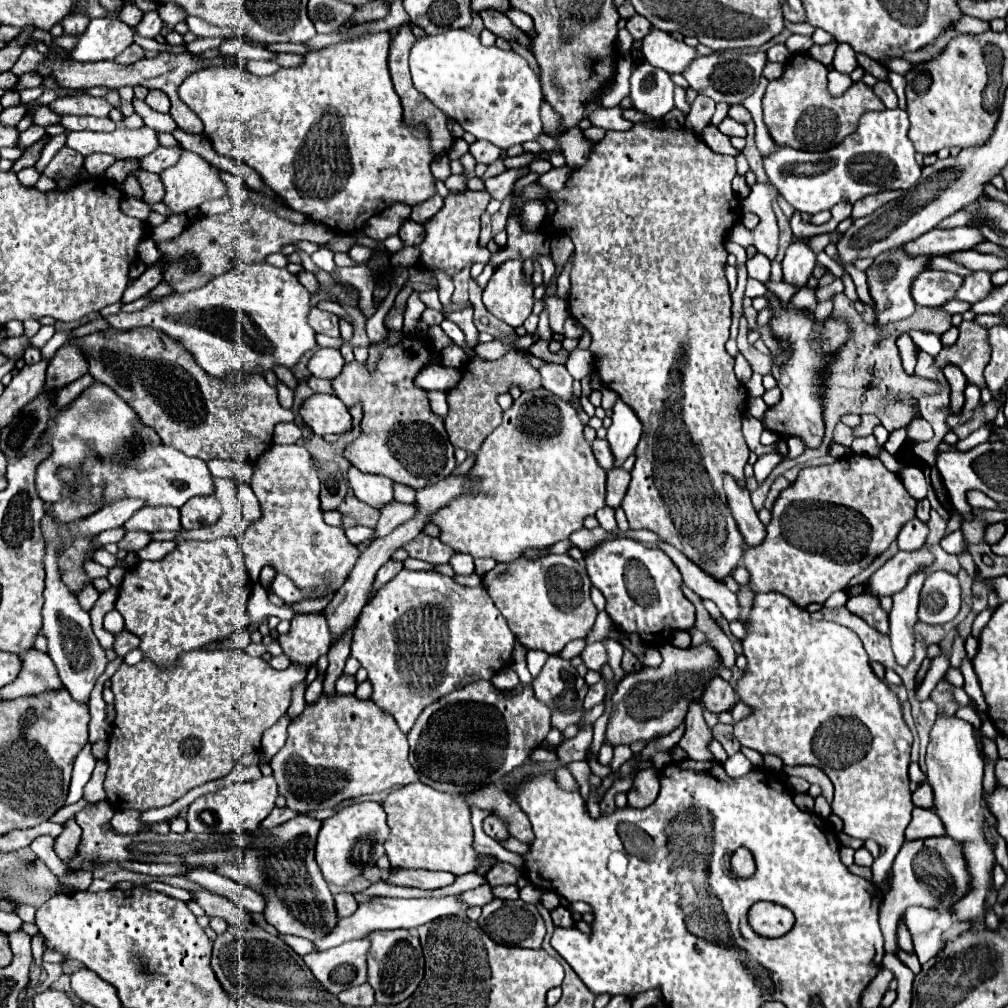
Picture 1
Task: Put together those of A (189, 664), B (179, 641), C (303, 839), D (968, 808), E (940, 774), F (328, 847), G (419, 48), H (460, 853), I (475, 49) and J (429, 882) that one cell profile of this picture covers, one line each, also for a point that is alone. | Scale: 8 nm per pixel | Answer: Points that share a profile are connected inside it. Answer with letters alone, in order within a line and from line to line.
A
B
C
D E
F
G I
H
J

